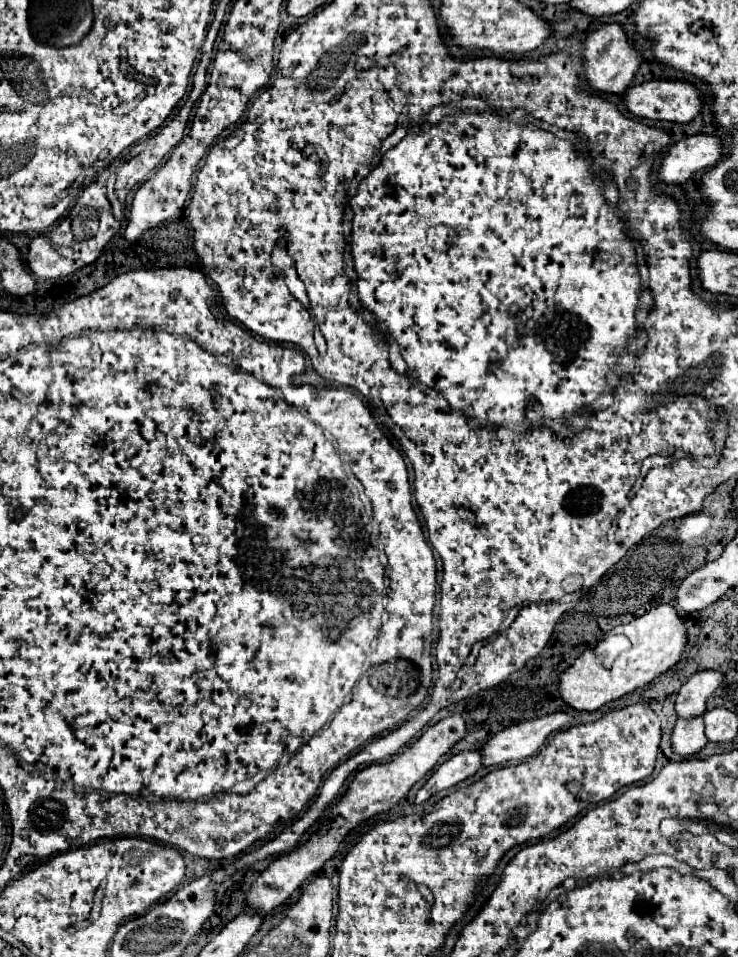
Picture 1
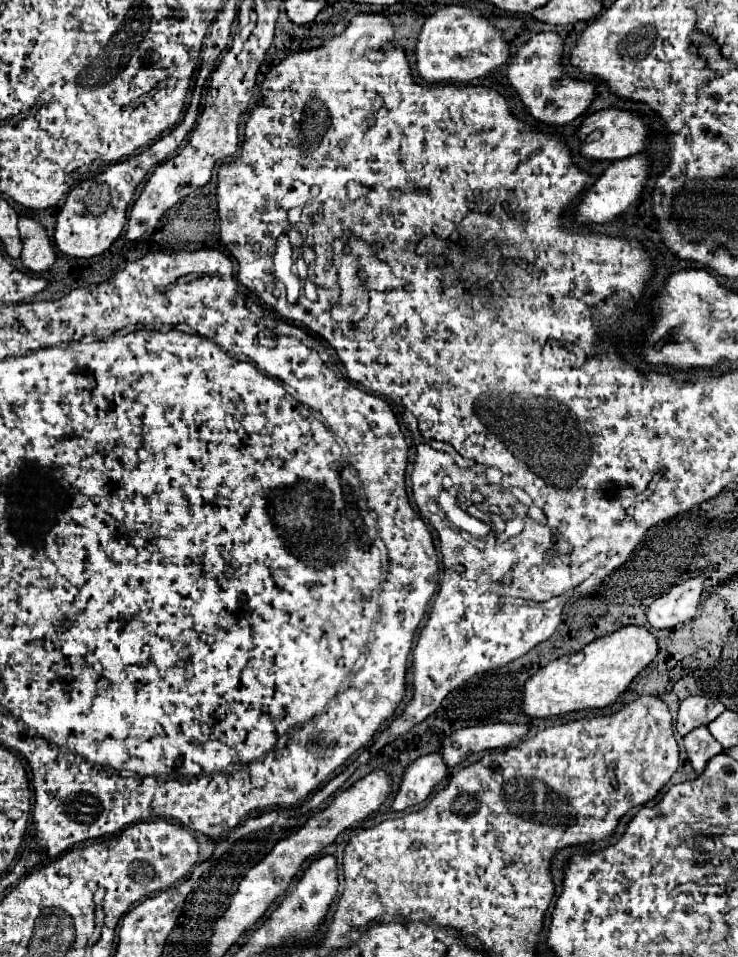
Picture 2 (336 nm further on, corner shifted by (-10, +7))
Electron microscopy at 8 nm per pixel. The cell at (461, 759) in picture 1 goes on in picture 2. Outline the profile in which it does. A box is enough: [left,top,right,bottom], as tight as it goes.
[392,754,446,810]

